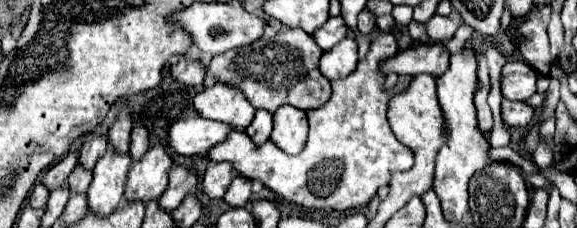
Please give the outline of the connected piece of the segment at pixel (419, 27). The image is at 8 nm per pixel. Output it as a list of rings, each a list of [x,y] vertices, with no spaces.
[[[411,22],[409,26],[407,26],[407,30],[409,30],[409,34],[411,34],[411,38],[413,40],[421,40],[421,42],[429,42],[429,38],[425,36],[425,24],[421,24],[421,22]]]

